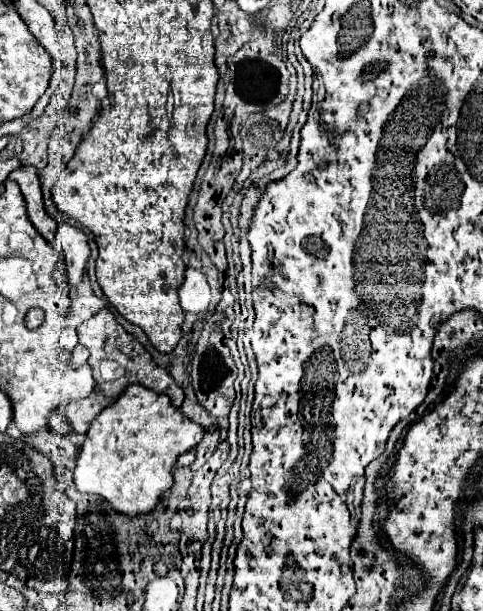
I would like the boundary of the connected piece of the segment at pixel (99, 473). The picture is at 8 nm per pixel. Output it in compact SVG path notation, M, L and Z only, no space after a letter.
M129 386L111 408L105 408L91 424L85 442L79 450L73 480L79 492L83 494L97 494L105 498L111 508L123 516L141 516L149 514L163 494L173 486L173 468L177 464L177 458L189 450L193 450L203 440L203 428L189 418L181 414L181 410L175 410L171 404L171 398L165 394L157 394L153 390L147 390L143 386Z

